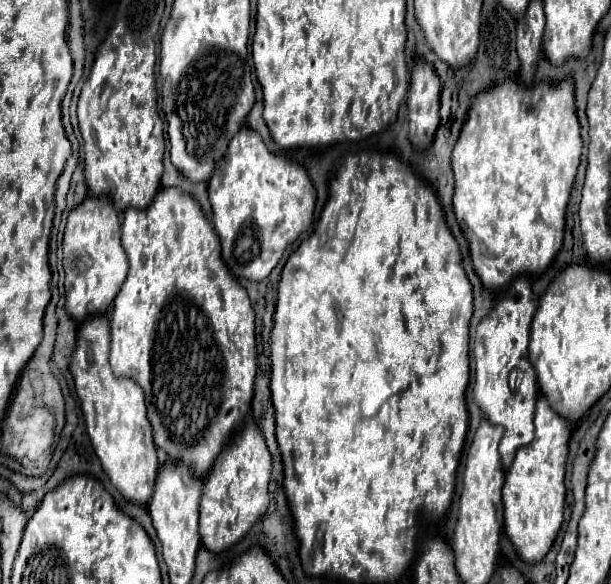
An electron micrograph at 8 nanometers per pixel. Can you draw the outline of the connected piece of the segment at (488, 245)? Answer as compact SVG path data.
M567 76L559 82L539 82L531 88L527 88L525 84L521 84L517 78L505 78L501 84L481 90L475 98L473 104L467 110L467 118L463 122L461 128L461 136L455 142L453 154L451 154L451 166L453 166L453 174L455 174L455 196L453 196L453 208L455 208L455 216L457 222L469 242L469 250L471 250L471 258L473 258L473 266L475 272L479 274L481 282L485 288L495 290L495 288L505 288L513 278L527 274L527 276L537 276L541 274L551 260L557 256L561 242L563 242L563 228L565 228L565 208L569 202L569 194L571 194L571 186L575 182L575 174L577 174L577 166L579 166L579 158L581 158L581 150L583 150L583 140L581 140L581 126L579 120L575 116L575 82L573 76Z

